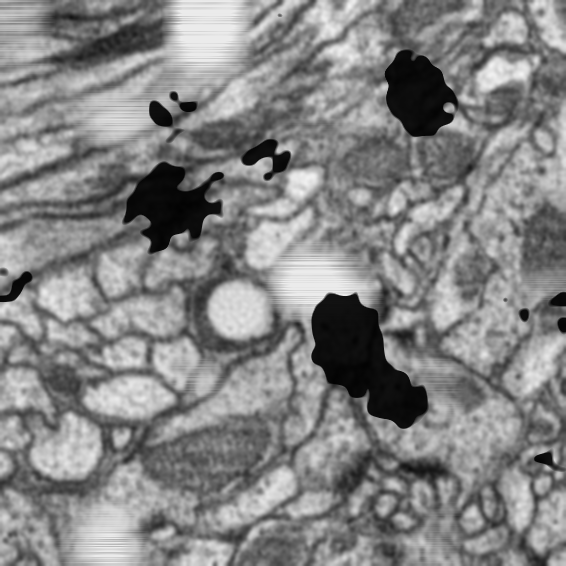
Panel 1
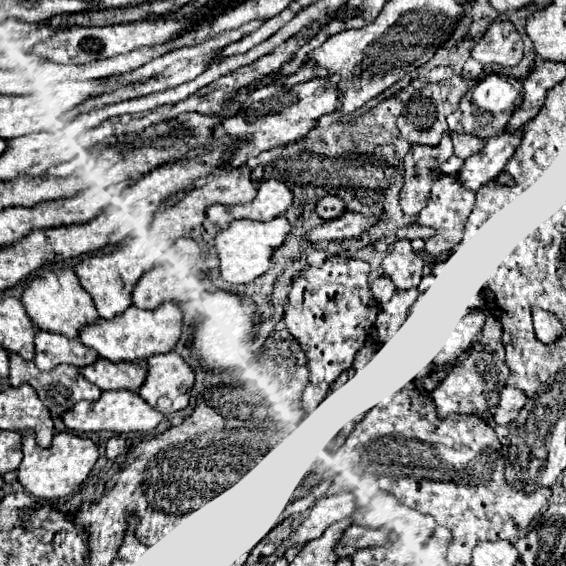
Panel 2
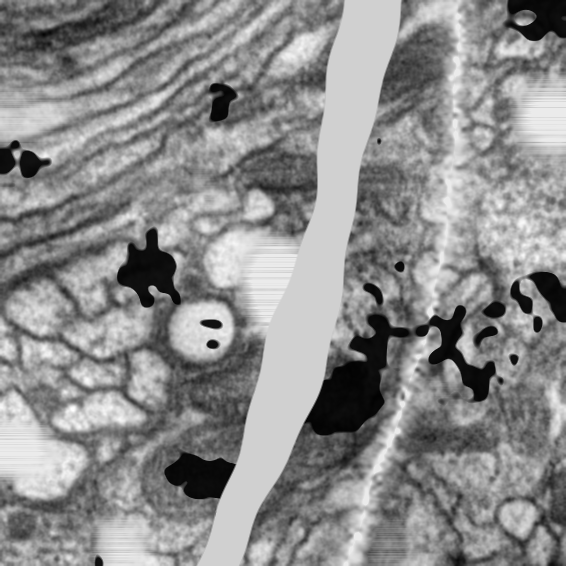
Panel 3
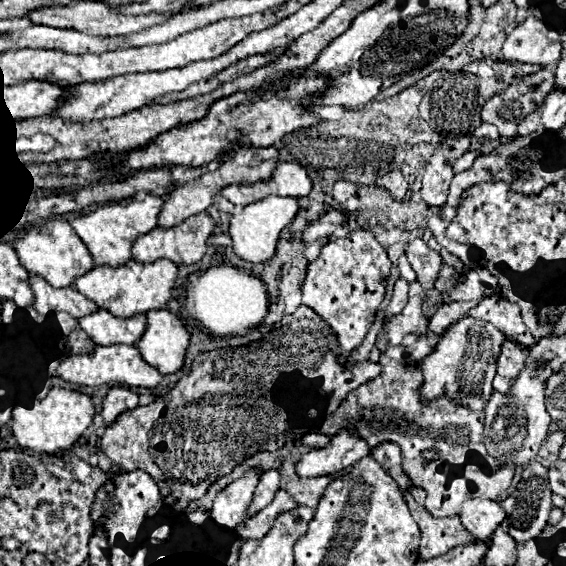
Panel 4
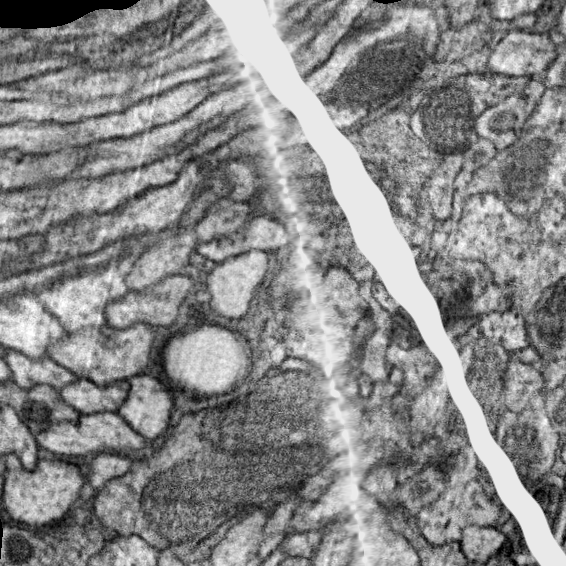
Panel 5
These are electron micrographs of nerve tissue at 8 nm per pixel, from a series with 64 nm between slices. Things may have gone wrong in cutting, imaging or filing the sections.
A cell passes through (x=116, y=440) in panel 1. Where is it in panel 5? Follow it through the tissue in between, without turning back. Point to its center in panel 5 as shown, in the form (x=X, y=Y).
(x=104, y=465)

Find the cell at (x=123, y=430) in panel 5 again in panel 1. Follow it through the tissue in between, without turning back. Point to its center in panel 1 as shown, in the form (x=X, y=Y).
(x=137, y=398)

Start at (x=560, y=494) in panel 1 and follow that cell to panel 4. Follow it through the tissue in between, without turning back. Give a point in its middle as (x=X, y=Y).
(x=532, y=556)

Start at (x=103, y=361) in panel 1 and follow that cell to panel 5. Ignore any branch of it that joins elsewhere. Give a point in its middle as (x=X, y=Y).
(x=85, y=396)

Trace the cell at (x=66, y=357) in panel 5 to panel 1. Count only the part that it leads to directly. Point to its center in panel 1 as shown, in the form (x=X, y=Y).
(x=163, y=316)

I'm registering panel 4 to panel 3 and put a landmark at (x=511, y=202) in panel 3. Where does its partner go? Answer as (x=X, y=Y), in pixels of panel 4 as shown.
(x=516, y=206)

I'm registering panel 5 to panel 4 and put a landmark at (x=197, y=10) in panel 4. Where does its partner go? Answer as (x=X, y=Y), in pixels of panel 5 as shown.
(x=154, y=76)

